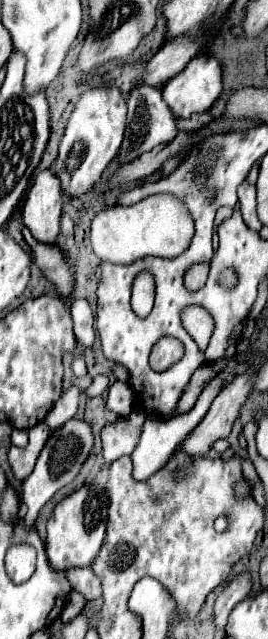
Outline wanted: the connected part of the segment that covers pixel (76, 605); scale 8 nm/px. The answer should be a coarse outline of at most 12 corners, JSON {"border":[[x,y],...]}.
{"border":[[71,591],[61,621],[71,623],[83,611],[85,597]]}

